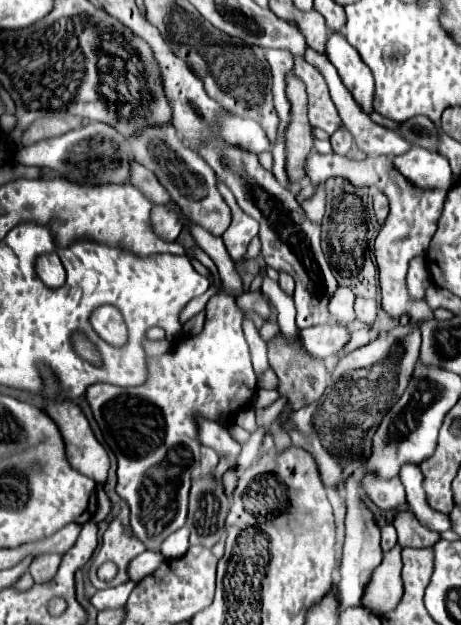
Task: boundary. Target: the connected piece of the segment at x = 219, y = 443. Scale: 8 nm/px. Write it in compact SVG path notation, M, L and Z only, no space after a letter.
M201 419L199 421L199 439L203 445L209 445L211 449L215 449L219 457L233 459L241 453L241 445L219 423L203 423L203 419Z

